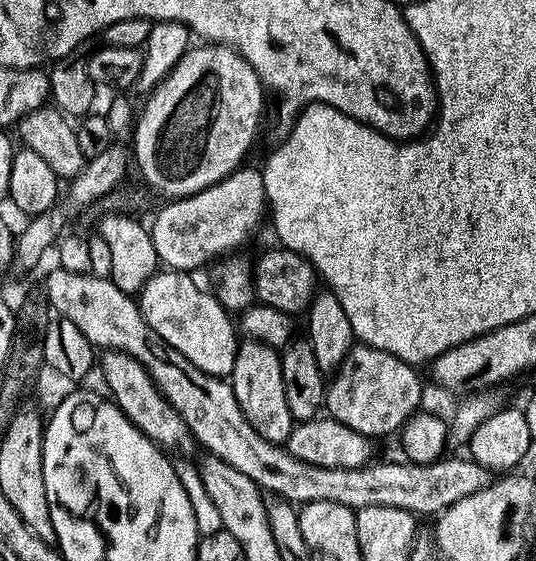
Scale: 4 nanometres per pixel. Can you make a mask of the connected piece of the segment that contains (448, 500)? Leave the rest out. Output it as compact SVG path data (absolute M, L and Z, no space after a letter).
M55 267L53 271L46 276L46 292L44 292L44 299L49 307L57 315L68 318L68 322L73 322L76 330L80 330L80 334L84 334L84 338L88 338L88 342L93 344L95 349L123 352L136 362L140 362L146 373L154 379L154 384L162 391L162 396L168 398L168 402L172 402L180 418L184 418L195 441L201 447L203 444L209 455L228 462L228 466L236 466L236 470L240 470L258 484L263 493L283 496L295 506L312 502L340 502L355 510L364 506L396 506L400 510L414 513L418 518L422 516L434 518L453 503L459 502L460 498L466 498L476 491L484 490L492 481L490 469L480 466L475 460L469 458L461 460L458 456L450 455L441 460L433 460L430 464L412 464L398 459L399 461L386 460L383 464L370 462L360 468L325 468L316 466L312 462L300 462L300 458L296 458L283 445L273 444L260 438L260 434L252 430L248 418L244 418L244 410L240 410L240 402L236 402L236 394L229 379L208 374L200 370L200 366L192 366L192 362L188 362L184 354L168 346L168 342L164 342L160 334L156 334L156 330L148 326L148 322L142 317L142 312L138 308L137 299L131 293L120 290L120 286L116 286L104 276L91 276L89 272L69 272L60 267Z

